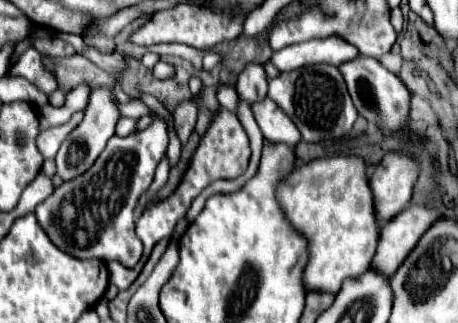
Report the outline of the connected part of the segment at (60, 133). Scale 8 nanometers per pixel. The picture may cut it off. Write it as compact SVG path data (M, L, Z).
M78 111L72 115L72 119L60 127L54 129L46 129L38 135L38 149L42 153L44 159L54 159L62 141L68 137L68 133L72 133L72 129L76 129L76 125L80 125L80 121L84 119L84 111Z

